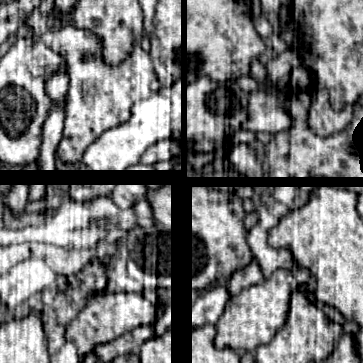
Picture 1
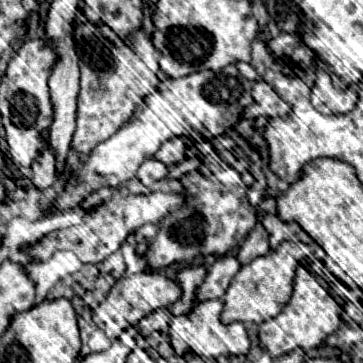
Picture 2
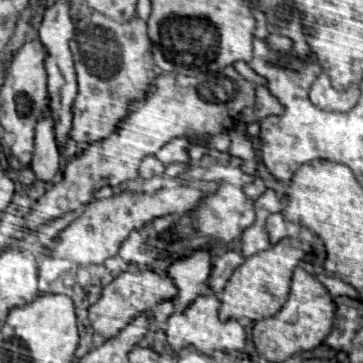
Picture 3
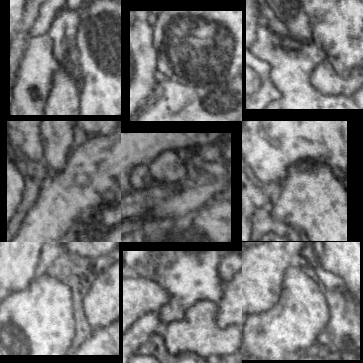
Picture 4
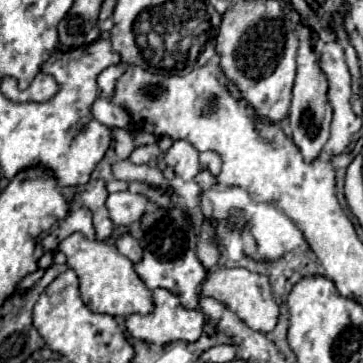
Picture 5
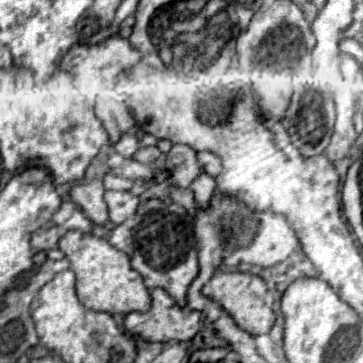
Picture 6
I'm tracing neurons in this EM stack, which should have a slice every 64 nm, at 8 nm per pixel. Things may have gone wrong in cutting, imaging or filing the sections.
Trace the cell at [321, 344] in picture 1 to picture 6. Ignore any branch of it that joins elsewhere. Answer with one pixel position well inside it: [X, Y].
[89, 342]

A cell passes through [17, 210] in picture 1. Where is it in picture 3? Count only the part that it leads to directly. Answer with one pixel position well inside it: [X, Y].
[45, 166]

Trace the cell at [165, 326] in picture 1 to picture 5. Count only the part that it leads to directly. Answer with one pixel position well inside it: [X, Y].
[126, 245]

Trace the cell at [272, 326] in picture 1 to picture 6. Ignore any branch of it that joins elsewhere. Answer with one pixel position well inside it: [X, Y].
[104, 283]

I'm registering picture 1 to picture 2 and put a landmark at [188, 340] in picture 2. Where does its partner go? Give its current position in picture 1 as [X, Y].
[156, 359]

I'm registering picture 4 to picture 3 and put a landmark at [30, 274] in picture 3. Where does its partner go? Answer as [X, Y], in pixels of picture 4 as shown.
[28, 266]

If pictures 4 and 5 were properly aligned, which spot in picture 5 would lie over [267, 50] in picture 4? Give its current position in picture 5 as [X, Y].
[99, 63]

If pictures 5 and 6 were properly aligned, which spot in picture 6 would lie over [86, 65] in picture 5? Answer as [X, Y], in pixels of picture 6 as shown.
[103, 64]

